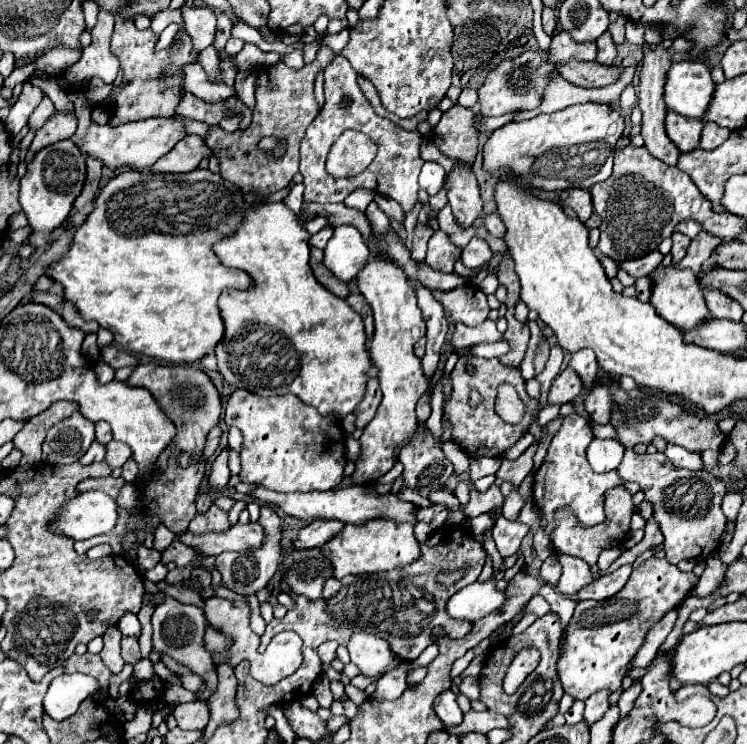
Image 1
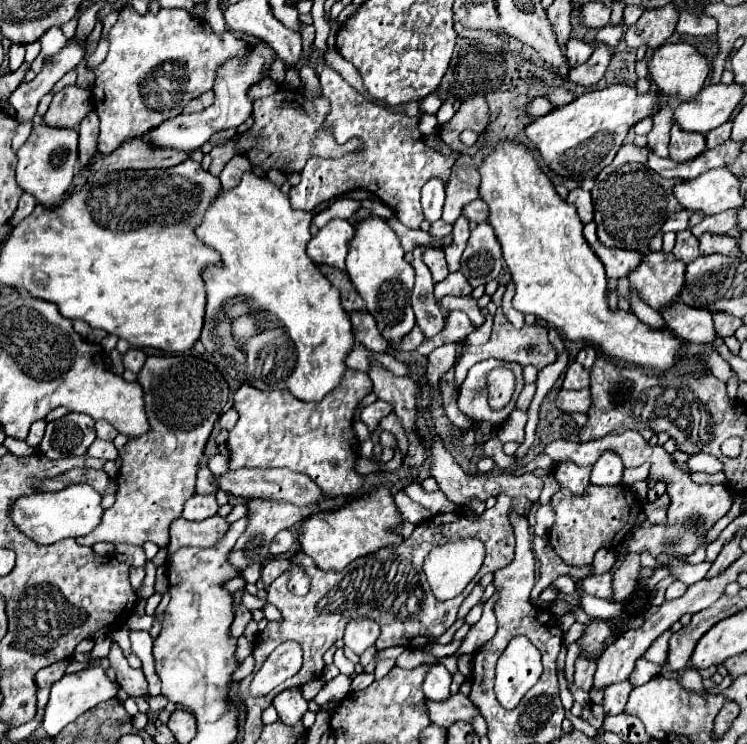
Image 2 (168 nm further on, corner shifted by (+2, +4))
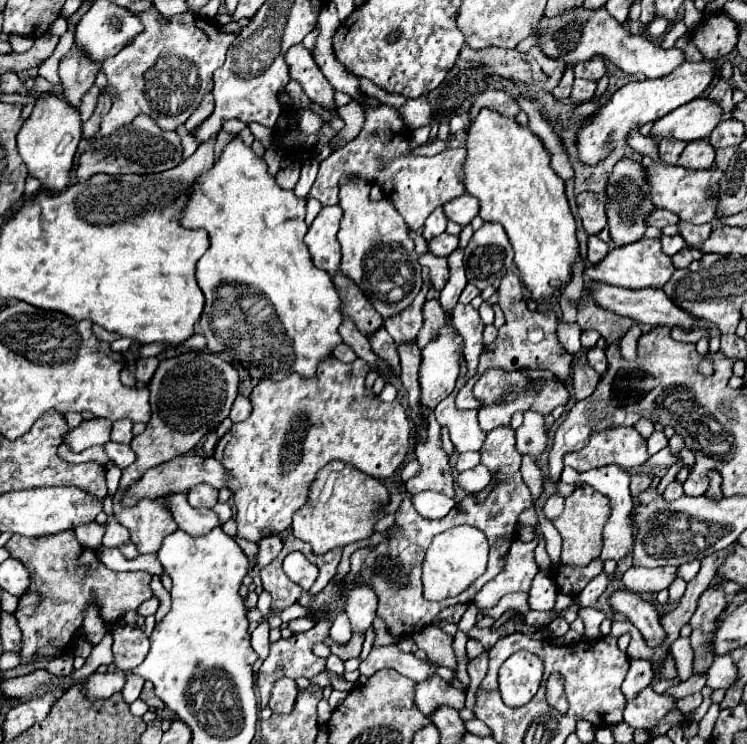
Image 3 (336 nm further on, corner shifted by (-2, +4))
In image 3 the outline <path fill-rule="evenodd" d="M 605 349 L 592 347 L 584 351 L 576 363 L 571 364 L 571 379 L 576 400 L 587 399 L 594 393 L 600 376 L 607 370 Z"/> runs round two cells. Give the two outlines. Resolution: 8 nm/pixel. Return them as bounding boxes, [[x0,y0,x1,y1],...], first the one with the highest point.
[[584,347,608,375],[571,352,600,400]]

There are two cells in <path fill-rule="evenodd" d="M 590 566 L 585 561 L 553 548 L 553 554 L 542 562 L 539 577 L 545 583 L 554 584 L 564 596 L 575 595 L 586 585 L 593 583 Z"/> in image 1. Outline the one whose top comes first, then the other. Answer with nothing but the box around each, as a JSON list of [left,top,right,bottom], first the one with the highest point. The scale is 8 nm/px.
[[553,548,594,596],[539,554,561,586]]

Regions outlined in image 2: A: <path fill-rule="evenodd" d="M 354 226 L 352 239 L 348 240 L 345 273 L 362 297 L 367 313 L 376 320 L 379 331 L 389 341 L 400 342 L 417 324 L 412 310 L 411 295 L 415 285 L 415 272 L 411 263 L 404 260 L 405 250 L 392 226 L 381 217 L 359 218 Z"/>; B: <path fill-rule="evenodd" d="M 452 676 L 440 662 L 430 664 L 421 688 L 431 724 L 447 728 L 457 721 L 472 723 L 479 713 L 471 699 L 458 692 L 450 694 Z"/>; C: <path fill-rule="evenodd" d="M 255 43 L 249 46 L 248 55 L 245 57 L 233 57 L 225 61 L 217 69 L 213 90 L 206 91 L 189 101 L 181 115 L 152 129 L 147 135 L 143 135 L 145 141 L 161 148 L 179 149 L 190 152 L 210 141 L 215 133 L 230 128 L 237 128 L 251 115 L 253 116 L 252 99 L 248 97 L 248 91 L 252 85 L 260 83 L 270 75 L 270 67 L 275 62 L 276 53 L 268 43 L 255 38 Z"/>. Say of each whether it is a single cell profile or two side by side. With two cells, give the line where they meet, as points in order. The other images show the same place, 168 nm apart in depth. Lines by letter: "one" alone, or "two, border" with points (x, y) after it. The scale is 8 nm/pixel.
A: one
B: two, border (450, 696), (440, 701), (425, 698)
C: two, border (213, 90), (213, 100), (206, 108), (182, 114)

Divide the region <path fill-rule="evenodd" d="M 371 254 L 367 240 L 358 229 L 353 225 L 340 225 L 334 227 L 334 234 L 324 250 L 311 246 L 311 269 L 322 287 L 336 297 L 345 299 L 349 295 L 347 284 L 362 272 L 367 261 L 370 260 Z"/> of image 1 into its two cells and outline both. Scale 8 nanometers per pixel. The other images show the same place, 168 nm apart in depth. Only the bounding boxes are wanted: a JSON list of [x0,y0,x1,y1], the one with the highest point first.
[[323,225,372,284],[311,246,349,299]]

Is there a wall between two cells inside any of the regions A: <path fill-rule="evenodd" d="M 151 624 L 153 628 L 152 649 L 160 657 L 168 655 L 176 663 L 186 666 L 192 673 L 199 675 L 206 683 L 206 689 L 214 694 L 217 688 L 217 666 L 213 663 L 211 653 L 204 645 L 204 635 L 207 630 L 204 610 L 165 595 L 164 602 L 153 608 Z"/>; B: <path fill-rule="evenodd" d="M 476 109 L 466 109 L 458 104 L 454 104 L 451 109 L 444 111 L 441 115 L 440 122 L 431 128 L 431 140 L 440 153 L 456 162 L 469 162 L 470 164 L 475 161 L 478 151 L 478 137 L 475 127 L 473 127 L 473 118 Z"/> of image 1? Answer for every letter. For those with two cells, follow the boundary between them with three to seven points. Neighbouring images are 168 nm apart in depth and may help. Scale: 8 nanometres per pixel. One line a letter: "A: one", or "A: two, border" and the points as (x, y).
A: one
B: one

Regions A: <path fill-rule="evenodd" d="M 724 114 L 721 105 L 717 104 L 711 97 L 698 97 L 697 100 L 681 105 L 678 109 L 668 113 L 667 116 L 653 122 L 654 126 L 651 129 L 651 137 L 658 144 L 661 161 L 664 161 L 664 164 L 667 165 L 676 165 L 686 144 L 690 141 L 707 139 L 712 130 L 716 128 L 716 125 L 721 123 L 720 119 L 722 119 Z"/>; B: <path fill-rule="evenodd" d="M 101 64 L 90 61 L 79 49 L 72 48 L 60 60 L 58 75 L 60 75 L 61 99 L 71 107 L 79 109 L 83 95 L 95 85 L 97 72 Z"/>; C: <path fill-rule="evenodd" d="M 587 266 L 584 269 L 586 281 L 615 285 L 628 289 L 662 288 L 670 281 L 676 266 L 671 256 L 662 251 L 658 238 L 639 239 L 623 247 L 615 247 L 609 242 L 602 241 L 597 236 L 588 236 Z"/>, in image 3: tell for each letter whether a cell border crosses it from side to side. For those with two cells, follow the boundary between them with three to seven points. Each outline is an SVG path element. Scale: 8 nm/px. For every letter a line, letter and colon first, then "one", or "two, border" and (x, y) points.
A: two, border (686, 143), (681, 139), (665, 138), (658, 144)
B: one
C: two, border (612, 245), (597, 264), (588, 265)

